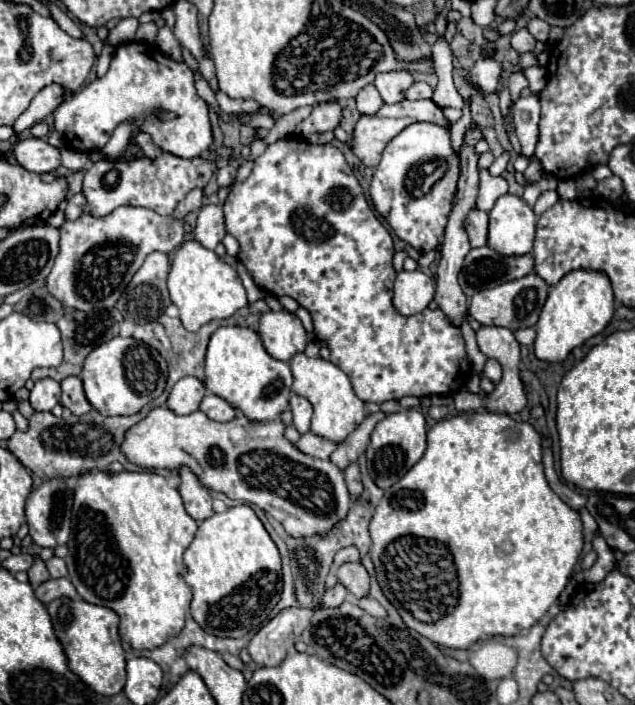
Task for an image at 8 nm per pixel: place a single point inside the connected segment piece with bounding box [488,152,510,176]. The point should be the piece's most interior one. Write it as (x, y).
(499, 166)

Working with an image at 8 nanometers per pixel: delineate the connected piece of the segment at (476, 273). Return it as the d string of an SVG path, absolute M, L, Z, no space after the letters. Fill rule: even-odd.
M482 246L472 248L464 260L464 268L458 276L462 292L470 298L480 288L494 288L504 282L522 278L534 270L534 256L502 256L496 250Z

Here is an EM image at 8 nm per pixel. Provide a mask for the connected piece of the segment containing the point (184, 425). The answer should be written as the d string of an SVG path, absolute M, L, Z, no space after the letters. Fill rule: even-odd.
M154 408L142 422L132 426L122 444L126 458L138 466L146 468L168 468L178 470L182 464L192 468L200 482L214 490L222 492L232 500L256 504L266 514L274 516L290 536L312 536L326 534L338 520L342 520L350 508L350 494L344 484L342 470L330 460L316 460L308 454L302 454L286 436L286 424L282 420L274 422L250 422L246 416L238 416L230 422L214 422L202 410L196 410L188 416L174 414L170 408Z

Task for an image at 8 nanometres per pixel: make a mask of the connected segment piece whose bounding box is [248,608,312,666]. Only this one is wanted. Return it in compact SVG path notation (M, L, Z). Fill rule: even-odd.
M284 608L282 612L278 612L264 628L260 628L254 638L248 644L248 652L252 656L252 660L258 666L278 666L284 656L294 648L294 642L298 638L298 634L304 632L304 628L308 626L308 618L312 616L310 610L306 608Z

